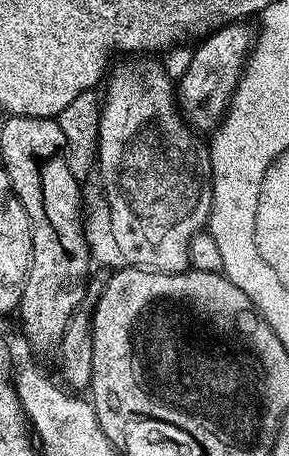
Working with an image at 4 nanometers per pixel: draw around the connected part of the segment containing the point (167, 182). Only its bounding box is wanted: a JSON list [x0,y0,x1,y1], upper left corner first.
[97,57,211,271]

